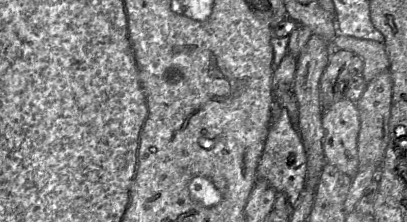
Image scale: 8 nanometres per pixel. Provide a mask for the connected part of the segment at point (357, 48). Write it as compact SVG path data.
M337 35L329 44L331 52L347 50L363 59L364 67L361 76L367 83L381 72L389 70L389 58L383 43Z

